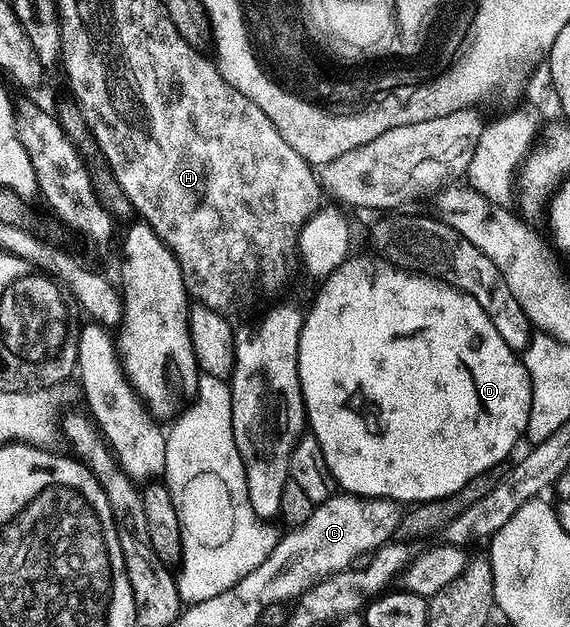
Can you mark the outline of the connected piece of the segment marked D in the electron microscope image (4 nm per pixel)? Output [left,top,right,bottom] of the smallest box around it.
[298,256,529,506]

